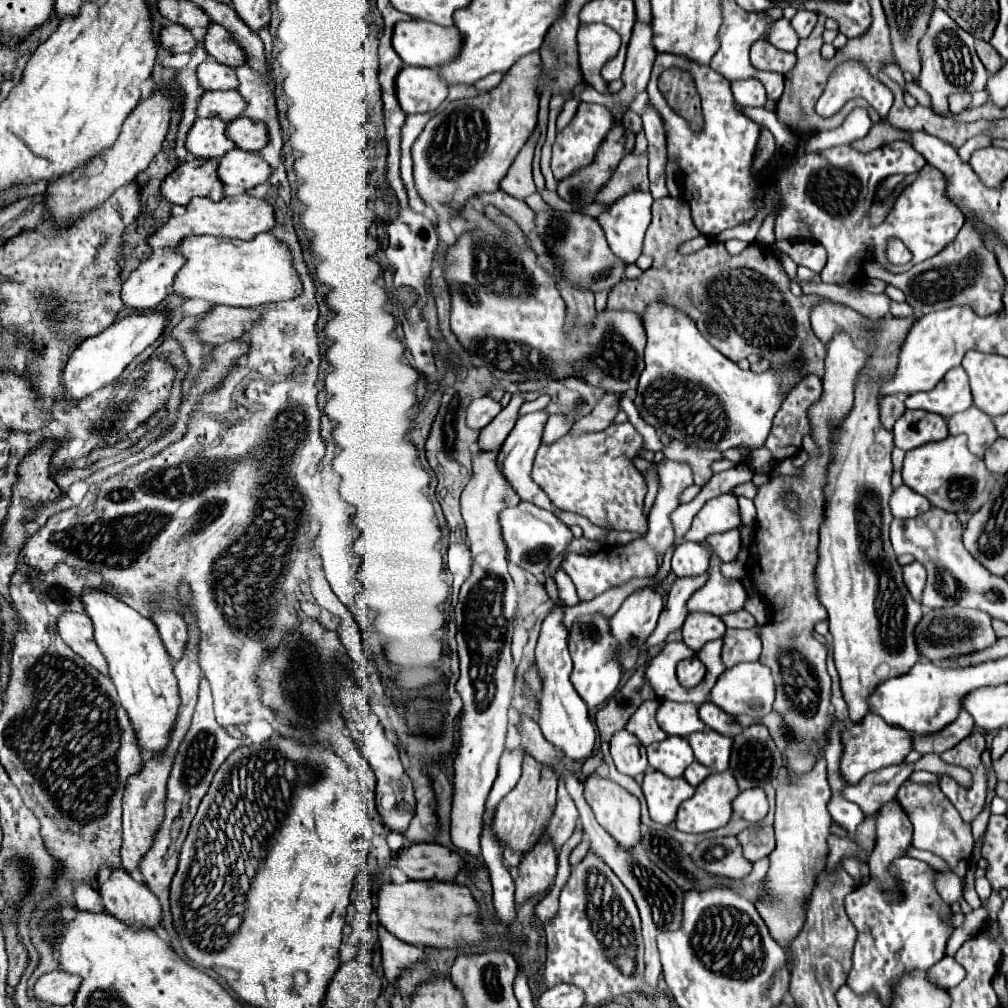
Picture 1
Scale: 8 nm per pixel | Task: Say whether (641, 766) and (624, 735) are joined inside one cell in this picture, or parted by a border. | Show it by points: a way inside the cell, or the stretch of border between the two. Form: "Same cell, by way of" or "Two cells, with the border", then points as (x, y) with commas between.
Same cell, by way of (639, 766), (623, 752)

